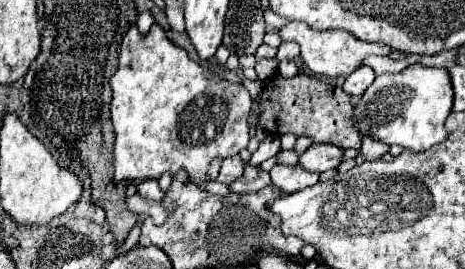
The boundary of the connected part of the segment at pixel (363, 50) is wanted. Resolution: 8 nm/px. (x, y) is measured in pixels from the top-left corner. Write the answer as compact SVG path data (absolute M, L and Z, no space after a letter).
M289 23L279 33L281 33L283 41L295 41L301 47L301 59L315 75L325 75L325 77L349 77L355 69L359 69L363 65L365 57L391 53L391 49L383 43L357 41L351 33L345 33L341 29L337 29L337 31L313 31L309 25Z

